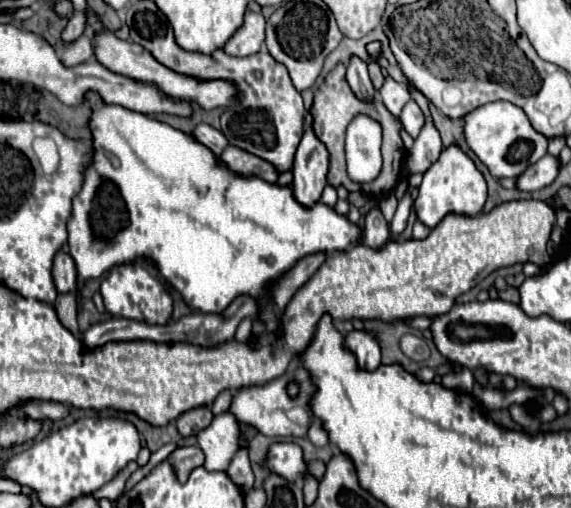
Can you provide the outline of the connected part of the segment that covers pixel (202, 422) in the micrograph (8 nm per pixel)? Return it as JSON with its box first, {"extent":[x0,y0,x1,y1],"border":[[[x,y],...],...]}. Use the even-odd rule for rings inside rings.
{"extent":[177,407,213,437],"border":[[[195,407],[177,419],[177,429],[183,437],[197,435],[205,427],[209,427],[211,419],[213,419],[213,413],[209,407]]]}

